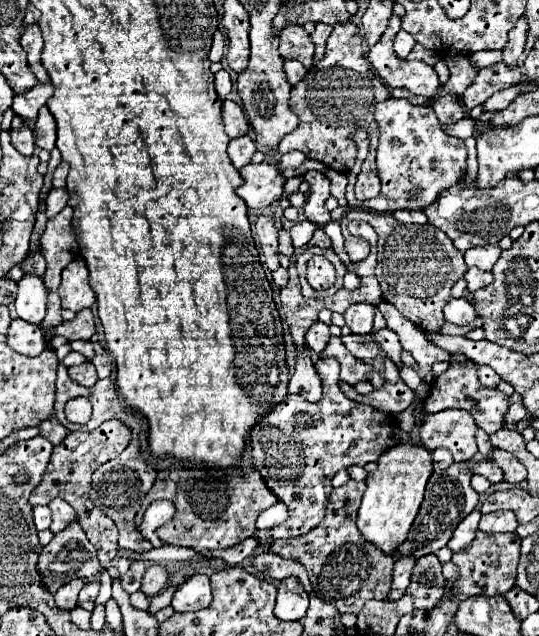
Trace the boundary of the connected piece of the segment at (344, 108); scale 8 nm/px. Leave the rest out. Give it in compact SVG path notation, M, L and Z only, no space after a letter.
M351 22L337 24L327 40L325 56L317 62L305 78L291 90L291 110L299 116L299 126L287 134L279 152L299 150L307 158L323 162L337 172L349 172L357 158L357 144L353 144L353 132L357 128L369 128L369 138L377 138L377 124L373 118L375 104L389 98L387 86L375 76L369 60L365 58L363 38L359 28Z

